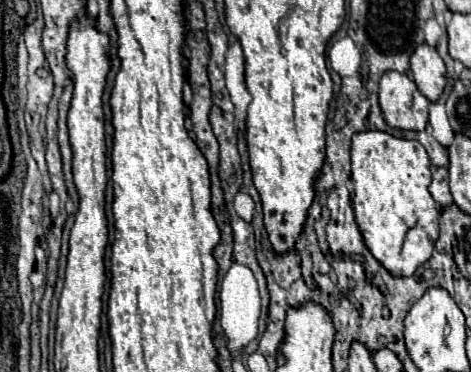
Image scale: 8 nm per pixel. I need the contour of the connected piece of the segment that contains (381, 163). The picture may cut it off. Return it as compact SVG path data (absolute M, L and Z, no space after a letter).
M362 131L358 135L354 135L352 139L352 185L354 185L354 199L352 199L352 205L354 205L354 217L356 217L356 223L360 227L360 233L364 237L364 243L366 247L370 249L370 253L396 277L410 277L416 273L416 269L420 265L424 265L430 257L432 257L432 251L434 251L434 241L438 239L438 217L440 217L440 207L438 203L434 201L434 197L430 195L428 191L428 185L430 185L430 177L432 177L432 163L428 159L428 153L426 149L418 143L418 141L412 141L412 139L400 139L400 137L394 137L386 131Z

